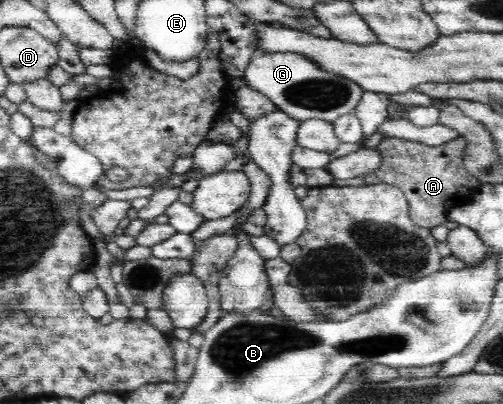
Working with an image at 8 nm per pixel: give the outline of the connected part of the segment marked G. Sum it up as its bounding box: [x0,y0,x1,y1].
[244,50,364,123]

